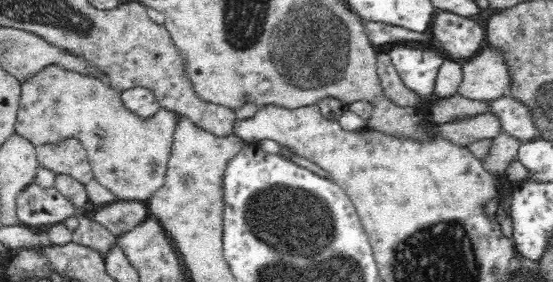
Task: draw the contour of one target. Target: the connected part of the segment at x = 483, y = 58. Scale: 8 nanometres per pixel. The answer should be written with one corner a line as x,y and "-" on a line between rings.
483,46
463,62
462,71
464,79
459,91
464,98
491,103
509,95
513,81
501,50

